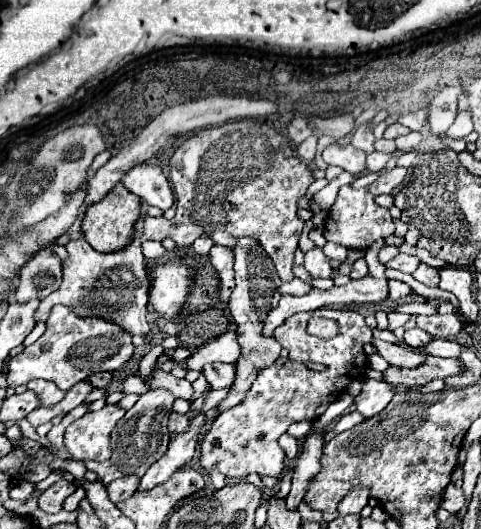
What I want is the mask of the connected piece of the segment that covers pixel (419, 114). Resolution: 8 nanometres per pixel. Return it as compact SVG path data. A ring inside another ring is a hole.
M421 109L421 111L415 111L415 113L401 115L397 121L399 121L401 125L409 127L411 131L421 131L421 127L427 123L427 109Z

